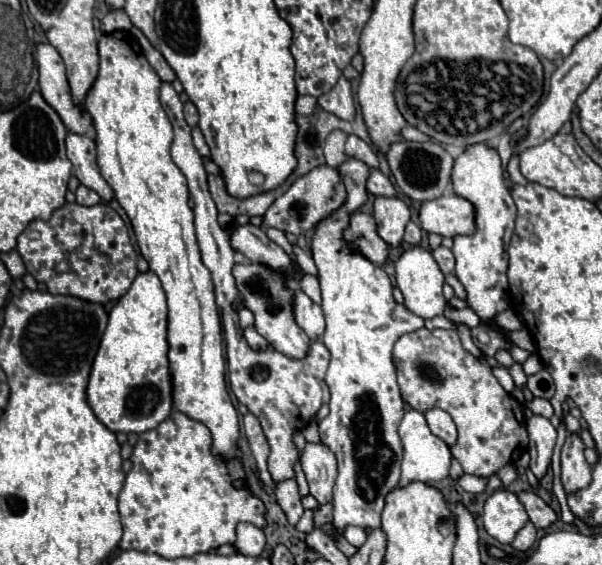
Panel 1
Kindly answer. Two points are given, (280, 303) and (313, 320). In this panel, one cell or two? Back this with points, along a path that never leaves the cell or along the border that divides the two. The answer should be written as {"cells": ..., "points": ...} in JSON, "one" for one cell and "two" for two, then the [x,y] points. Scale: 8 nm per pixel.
{"cells":"two","points":[[294,288],[294,297],[291,299],[294,320],[298,324],[299,329],[302,329],[303,333],[306,333],[306,336],[311,341]]}

